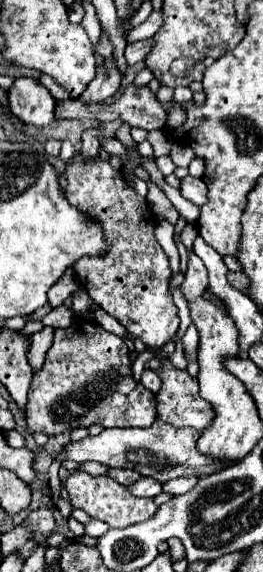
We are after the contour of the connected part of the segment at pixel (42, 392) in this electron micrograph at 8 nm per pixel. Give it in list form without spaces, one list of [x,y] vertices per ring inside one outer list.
[[[74,317],[68,329],[54,329],[52,347],[42,369],[34,373],[28,399],[26,423],[32,435],[60,435],[76,427],[90,427],[92,423],[102,427],[150,427],[158,417],[154,393],[148,391],[142,383],[134,381],[128,345],[120,337],[104,331],[94,319],[84,317]]]

